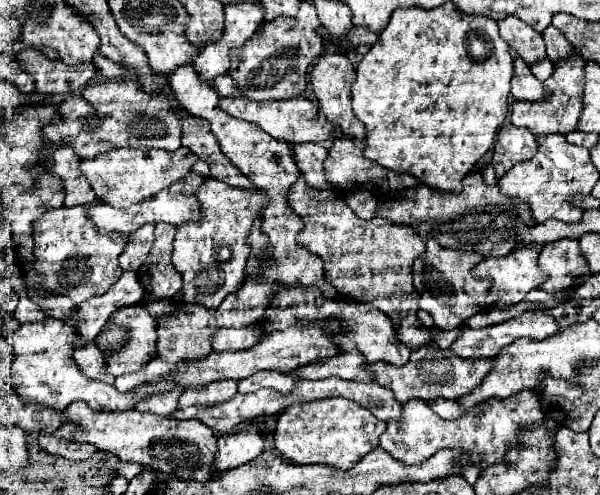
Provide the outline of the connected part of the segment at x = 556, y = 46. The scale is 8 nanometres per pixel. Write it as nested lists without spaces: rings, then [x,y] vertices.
[[[548,25],[546,31],[542,33],[542,37],[546,39],[546,55],[550,61],[558,61],[558,59],[564,59],[568,55],[572,55],[570,51],[570,41],[554,27],[554,25]]]

